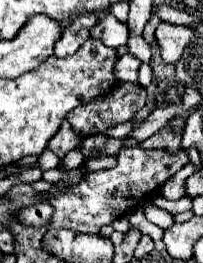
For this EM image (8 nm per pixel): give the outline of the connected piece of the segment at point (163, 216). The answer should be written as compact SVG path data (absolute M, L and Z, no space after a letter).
M147 204L147 206L143 208L143 212L145 212L145 218L147 218L149 222L157 224L157 226L159 226L159 228L163 228L163 230L167 230L167 228L169 228L169 226L175 222L171 212L167 212L167 210L161 210L161 208L153 206L153 204Z

